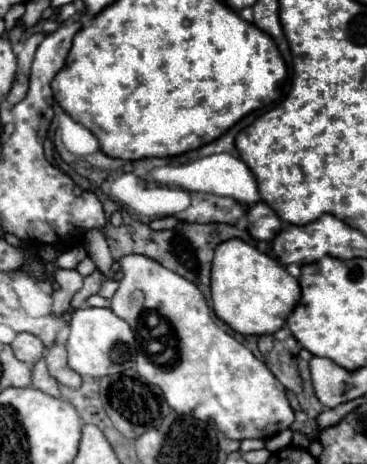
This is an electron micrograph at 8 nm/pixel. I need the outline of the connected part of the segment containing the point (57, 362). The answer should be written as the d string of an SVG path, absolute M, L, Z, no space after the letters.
M56 344L48 350L46 354L46 362L48 362L48 370L50 374L66 388L72 388L72 390L78 390L82 386L82 376L76 374L70 366L68 366L68 360L66 360L66 350L64 346Z

